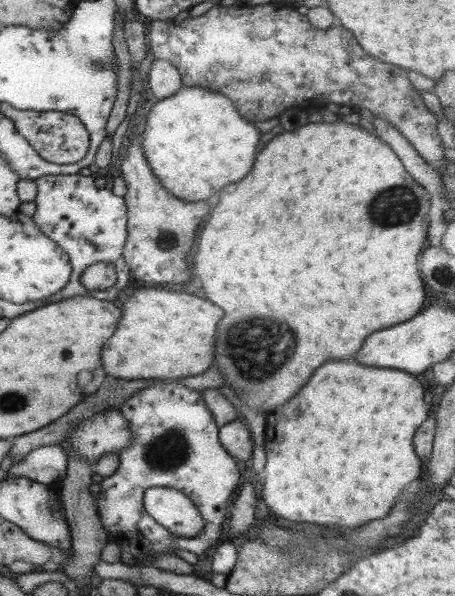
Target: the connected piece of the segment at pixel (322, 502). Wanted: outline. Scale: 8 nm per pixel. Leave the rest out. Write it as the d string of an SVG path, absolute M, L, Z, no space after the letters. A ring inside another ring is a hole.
M329 362L319 366L311 380L284 405L276 406L266 415L264 448L266 452L266 479L262 494L267 506L272 512L281 518L287 520L295 520L295 522L313 522L315 524L339 524L345 528L356 529L361 524L371 520L385 518L389 514L389 510L405 492L405 486L411 482L415 484L423 476L424 467L421 468L421 460L417 458L415 450L413 450L413 434L417 430L417 426L421 426L427 420L427 404L423 400L423 386L415 375L409 374L403 370L387 370L387 368L367 368L361 364L351 364L351 362Z

